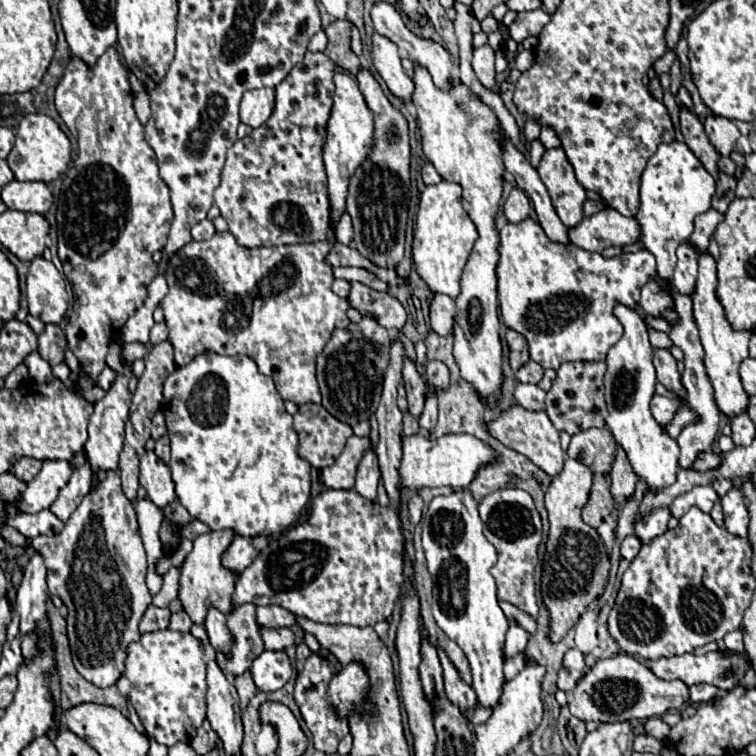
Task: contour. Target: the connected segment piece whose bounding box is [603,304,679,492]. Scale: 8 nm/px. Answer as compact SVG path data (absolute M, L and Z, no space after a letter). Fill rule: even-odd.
M617 304L613 308L613 314L623 326L621 340L609 350L607 354L607 372L605 372L605 402L607 402L607 418L605 424L615 436L617 444L627 452L627 458L633 466L633 472L637 478L645 480L647 490L663 490L671 486L677 478L679 470L679 446L669 434L665 434L665 428L651 416L649 402L655 394L655 370L653 370L653 346L649 344L647 326L643 318L629 306Z

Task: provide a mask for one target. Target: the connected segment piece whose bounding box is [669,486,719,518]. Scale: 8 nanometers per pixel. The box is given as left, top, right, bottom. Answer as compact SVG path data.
M693 486L693 490L677 496L669 508L671 508L671 514L675 518L681 518L681 514L685 514L685 508L689 510L691 506L697 506L705 514L709 514L717 498L719 496L717 496L717 492L711 486Z

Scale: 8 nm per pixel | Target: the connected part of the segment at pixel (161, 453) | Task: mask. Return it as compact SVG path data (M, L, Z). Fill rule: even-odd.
M161 436L155 444L155 450L153 450L165 464L169 464L169 436Z

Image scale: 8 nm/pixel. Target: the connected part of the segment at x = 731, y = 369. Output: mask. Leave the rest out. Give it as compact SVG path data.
M695 246L693 250L697 252L697 262L699 262L699 276L697 276L697 288L693 294L693 320L697 322L697 330L699 330L699 338L705 350L705 372L707 378L713 386L715 392L715 404L719 408L721 414L727 416L737 416L747 412L747 404L749 404L749 394L743 390L741 386L741 378L739 378L739 364L749 356L747 354L747 344L751 338L749 330L733 330L733 326L729 326L729 320L725 318L725 310L717 298L717 270L715 270L715 258L705 252L701 254Z

